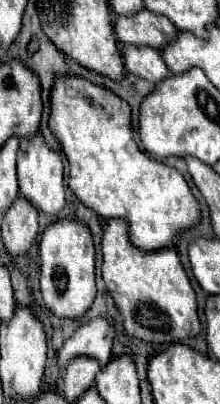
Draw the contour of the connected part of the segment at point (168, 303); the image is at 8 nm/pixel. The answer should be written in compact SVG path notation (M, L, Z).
M106 220L102 236L104 266L102 276L112 294L130 336L142 342L174 344L176 340L198 336L202 326L198 320L198 304L194 288L180 264L176 250L140 252L128 240L128 224L124 220Z

